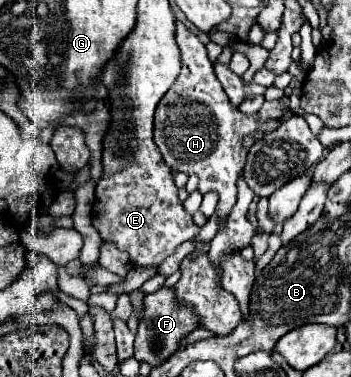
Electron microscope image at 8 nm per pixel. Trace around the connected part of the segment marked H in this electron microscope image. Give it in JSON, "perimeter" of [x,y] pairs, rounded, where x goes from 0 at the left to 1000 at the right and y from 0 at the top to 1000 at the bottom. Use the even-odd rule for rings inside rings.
{"perimeter":[[[501,58],[501,117],[513,133],[519,180],[496,228],[462,255],[439,302],[439,377],[467,419],[467,430],[496,456],[558,462],[564,509],[581,520],[593,509],[621,515],[615,573],[627,599],[644,594],[672,525],[678,525],[678,472],[695,456],[707,393],[689,387],[695,361],[746,366],[792,345],[798,324],[764,318],[741,324],[735,302],[689,302],[667,286],[615,212],[604,164],[593,159],[587,122],[547,90],[519,58]]]}

